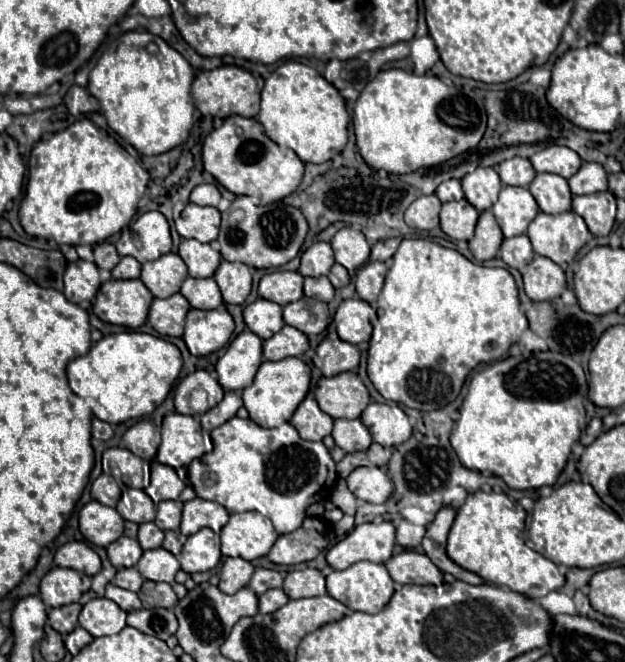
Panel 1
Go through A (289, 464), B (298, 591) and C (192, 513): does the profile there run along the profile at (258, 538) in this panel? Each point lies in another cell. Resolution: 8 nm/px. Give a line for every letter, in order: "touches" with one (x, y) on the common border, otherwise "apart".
A: touches (262, 515)
B: apart
C: touches (225, 524)

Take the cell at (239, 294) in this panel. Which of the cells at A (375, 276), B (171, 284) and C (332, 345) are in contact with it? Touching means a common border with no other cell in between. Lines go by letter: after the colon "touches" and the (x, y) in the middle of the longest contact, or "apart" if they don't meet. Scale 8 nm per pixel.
A: apart
B: apart
C: apart

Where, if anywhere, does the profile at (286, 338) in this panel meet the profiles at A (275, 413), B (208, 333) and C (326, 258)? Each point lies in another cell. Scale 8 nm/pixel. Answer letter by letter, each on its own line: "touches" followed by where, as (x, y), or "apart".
A: touches (282, 358)
B: apart
C: apart

